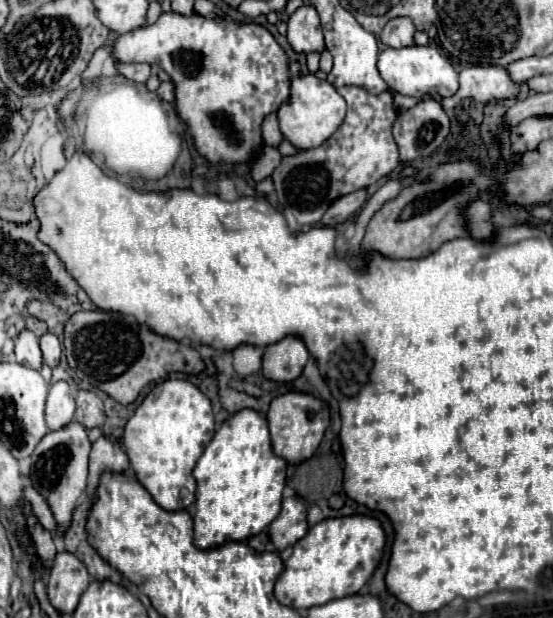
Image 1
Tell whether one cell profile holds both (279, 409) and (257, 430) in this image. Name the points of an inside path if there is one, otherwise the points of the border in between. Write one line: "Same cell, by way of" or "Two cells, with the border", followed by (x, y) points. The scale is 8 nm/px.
Two cells, with the border (265, 417), (268, 421), (273, 453), (275, 453), (277, 457), (284, 459), (290, 466)

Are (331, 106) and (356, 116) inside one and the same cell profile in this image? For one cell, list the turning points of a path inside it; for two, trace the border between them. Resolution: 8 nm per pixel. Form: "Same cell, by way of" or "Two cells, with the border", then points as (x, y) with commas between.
Two cells, with the border (300, 152), (320, 147), (343, 124), (347, 114), (347, 104), (339, 93), (338, 88)

